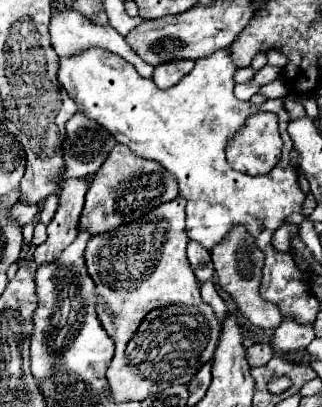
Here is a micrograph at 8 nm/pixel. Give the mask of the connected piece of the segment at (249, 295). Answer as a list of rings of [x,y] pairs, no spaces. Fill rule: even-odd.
[[[238,225],[228,233],[220,245],[212,251],[212,263],[218,273],[218,285],[232,295],[236,305],[240,307],[242,315],[256,327],[262,329],[276,329],[280,325],[280,309],[260,297],[260,283],[262,283],[262,267],[264,267],[264,253],[256,247],[254,237],[246,231],[246,227]]]

